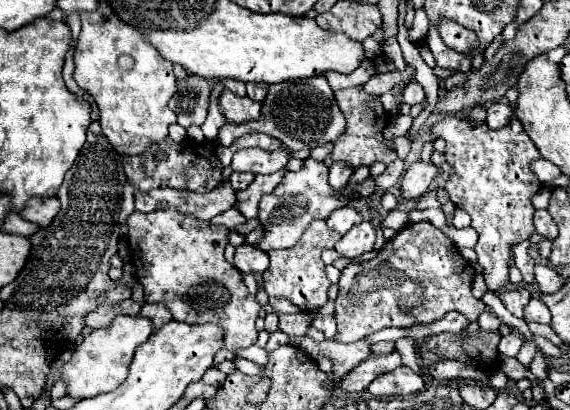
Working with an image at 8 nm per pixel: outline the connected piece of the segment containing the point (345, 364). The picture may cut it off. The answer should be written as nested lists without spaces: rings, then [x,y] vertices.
[[[305,336],[301,348],[311,358],[317,358],[317,354],[327,356],[333,364],[335,376],[345,376],[349,370],[353,370],[357,364],[361,364],[361,360],[371,356],[371,344],[367,340],[359,340],[359,342],[353,342],[353,344],[339,344],[335,340],[315,342],[315,340]]]

